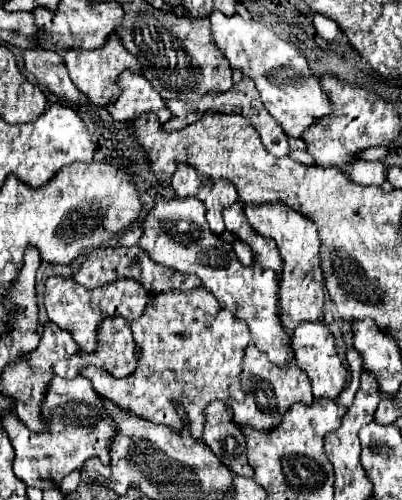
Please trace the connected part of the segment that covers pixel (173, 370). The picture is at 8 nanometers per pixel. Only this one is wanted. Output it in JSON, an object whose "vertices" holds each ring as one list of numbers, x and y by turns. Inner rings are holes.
{"vertices":[[206,288,188,292,172,290,154,296,154,302,144,314,132,322,132,334,140,346,140,358,138,368,130,376,116,380,106,370,94,366,80,372,84,378,90,378,96,392,114,406,172,430,184,428,178,414,178,408,182,408,188,416,190,436,202,440,204,410,212,400,220,400,226,406,234,400,244,400,240,372,244,350,252,344,250,330,240,320,234,320]]}

